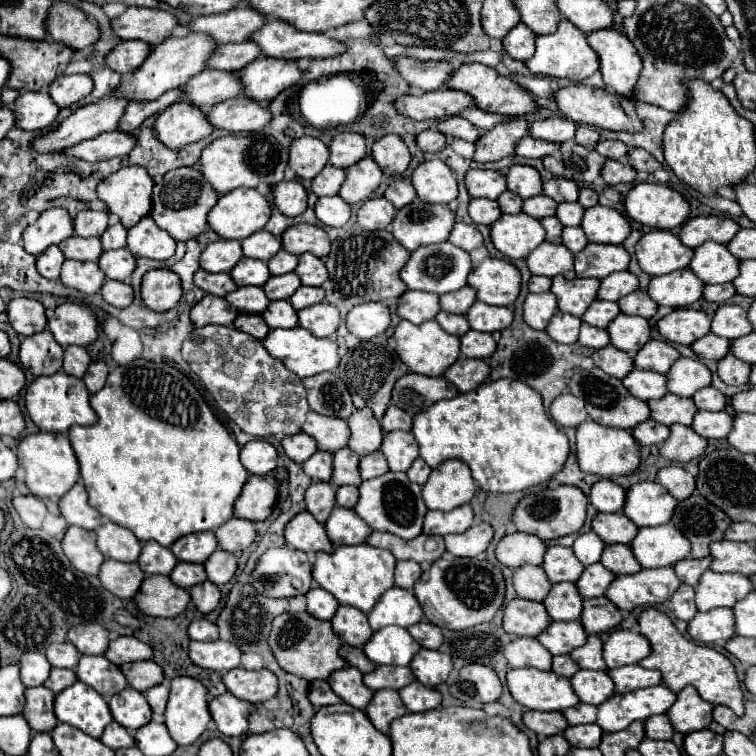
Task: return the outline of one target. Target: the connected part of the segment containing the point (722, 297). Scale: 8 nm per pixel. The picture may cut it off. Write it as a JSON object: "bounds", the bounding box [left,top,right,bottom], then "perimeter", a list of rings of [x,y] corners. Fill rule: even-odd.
{"bounds":[703,284,735,304],"perimeter":[[[707,284],[707,286],[703,288],[703,298],[709,300],[709,302],[719,302],[719,304],[723,304],[723,302],[727,302],[733,294],[735,294],[733,284],[717,284],[717,286]]]}

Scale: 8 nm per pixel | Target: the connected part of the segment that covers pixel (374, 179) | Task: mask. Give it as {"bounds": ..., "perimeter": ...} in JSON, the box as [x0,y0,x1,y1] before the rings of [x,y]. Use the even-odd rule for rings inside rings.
{"bounds":[339,156,383,204],"perimeter":[[[365,156],[363,160],[347,168],[347,178],[339,190],[339,196],[349,204],[363,202],[377,190],[381,178],[383,178],[381,168],[369,156]]]}

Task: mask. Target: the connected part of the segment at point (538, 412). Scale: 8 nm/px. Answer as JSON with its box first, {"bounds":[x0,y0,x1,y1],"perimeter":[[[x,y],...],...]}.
{"bounds":[411,378,569,492],"perimeter":[[[511,378],[489,380],[471,392],[457,394],[451,400],[435,402],[413,418],[411,432],[419,444],[419,456],[431,468],[445,460],[457,458],[471,468],[473,480],[485,492],[521,492],[539,482],[545,482],[561,470],[569,454],[569,440],[561,428],[547,418],[539,392]]]}

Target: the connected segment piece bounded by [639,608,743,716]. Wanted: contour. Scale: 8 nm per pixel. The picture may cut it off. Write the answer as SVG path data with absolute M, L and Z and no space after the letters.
M647 608L641 612L639 616L639 632L649 640L651 644L651 654L647 658L643 658L639 662L639 666L643 668L653 668L659 670L663 676L663 684L667 684L667 688L671 692L679 692L685 686L695 686L699 696L711 704L723 704L727 708L731 708L737 716L743 716L743 692L739 688L737 682L737 674L733 664L719 654L713 648L707 646L699 646L687 638L683 638L677 628L673 626L673 622L669 620L669 616L657 608Z

